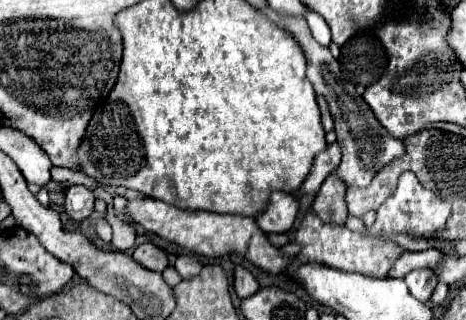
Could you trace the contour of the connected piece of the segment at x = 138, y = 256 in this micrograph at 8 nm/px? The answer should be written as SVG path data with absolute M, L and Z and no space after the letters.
M143 243L143 245L139 245L139 247L135 247L135 251L133 251L133 255L131 255L139 265L143 265L143 267L147 267L149 271L163 271L165 267L167 267L167 255L165 255L165 251L163 249L159 249L159 247L155 247L153 243Z

